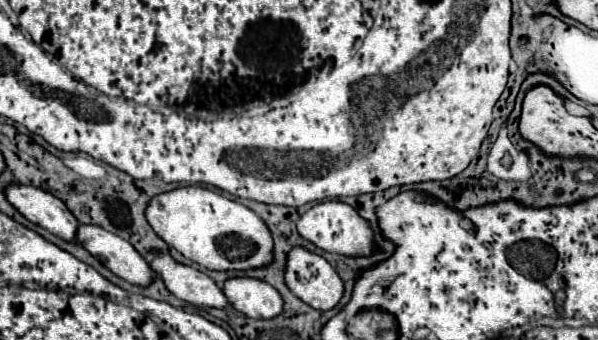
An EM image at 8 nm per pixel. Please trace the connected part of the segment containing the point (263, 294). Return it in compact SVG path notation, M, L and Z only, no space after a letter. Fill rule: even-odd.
M252 277L228 279L224 295L234 309L252 319L274 319L284 309L280 293L272 285Z

